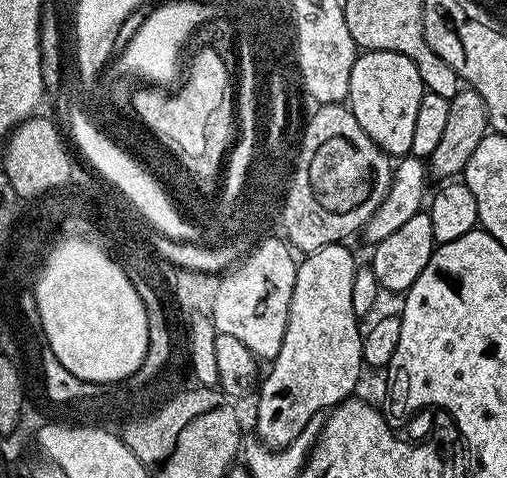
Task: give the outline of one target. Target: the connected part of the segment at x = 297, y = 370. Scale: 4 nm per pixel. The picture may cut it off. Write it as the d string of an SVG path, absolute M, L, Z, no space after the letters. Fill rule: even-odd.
M344 243L328 244L308 253L304 257L305 261L302 259L297 265L295 290L291 290L291 306L287 314L283 346L279 346L279 354L268 365L269 373L266 376L264 373L259 384L261 397L257 400L256 439L270 450L280 450L295 442L295 438L303 434L303 430L312 420L350 399L356 390L356 383L359 382L363 371L363 332L360 327L357 329L359 318L355 314L355 306L351 306L351 286L355 286L359 261L353 257L352 250L345 247L349 246Z

